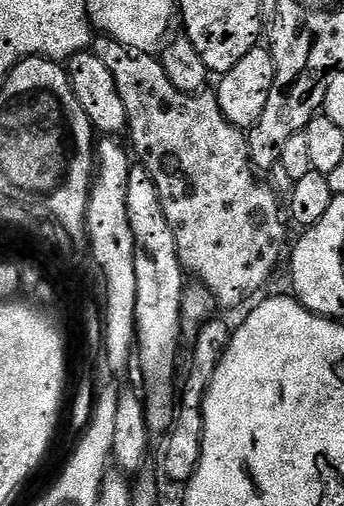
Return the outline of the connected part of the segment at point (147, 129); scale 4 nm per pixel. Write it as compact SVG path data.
M98 35L93 38L92 52L96 55L96 59L104 62L104 67L108 67L108 71L112 71L112 79L116 79L116 91L120 91L120 99L124 99L124 111L128 122L128 138L129 144L134 144L133 152L138 152L137 160L146 168L148 175L152 175L152 183L156 183L156 191L160 191L160 199L164 203L164 219L168 219L168 227L172 227L172 235L176 235L176 247L178 248L178 258L182 260L182 268L187 274L190 273L195 277L197 284L201 288L206 289L214 296L215 306L226 309L234 309L237 305L242 305L249 299L253 293L258 293L270 281L270 276L274 273L274 268L278 265L278 260L283 260L286 245L286 225L287 218L284 216L284 209L278 206L278 197L266 185L257 185L254 182L256 176L255 170L250 164L250 142L247 134L236 128L232 123L228 123L228 119L220 111L220 103L217 96L213 92L203 91L191 94L176 91L176 87L172 87L172 83L168 79L168 75L164 71L161 60L157 56L141 53L135 49L124 47L116 39L105 35Z

